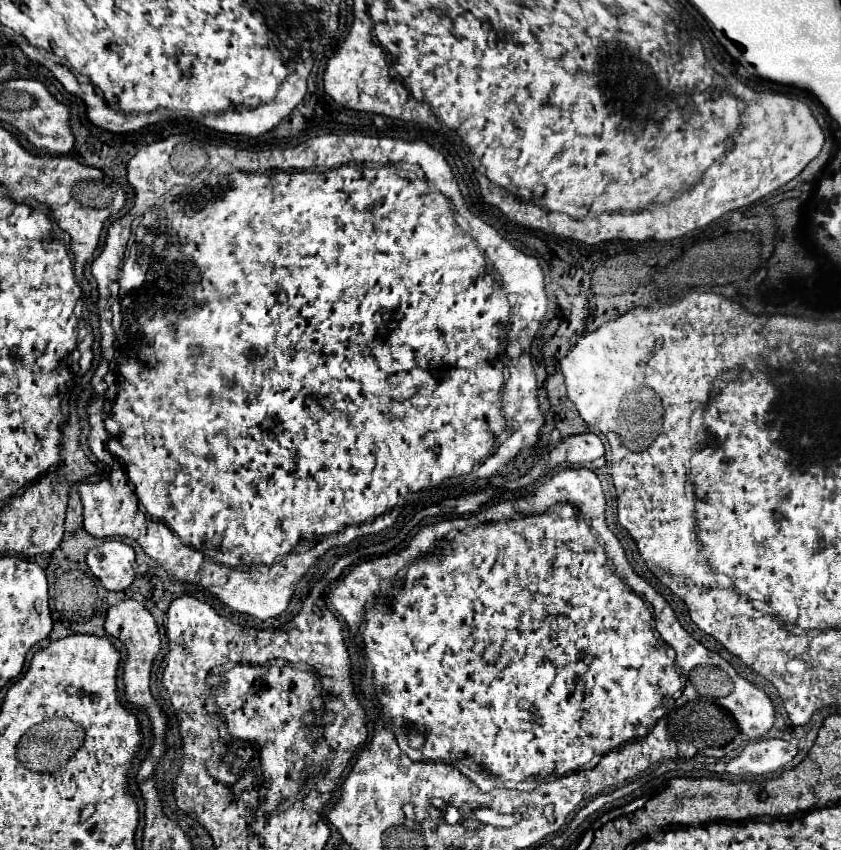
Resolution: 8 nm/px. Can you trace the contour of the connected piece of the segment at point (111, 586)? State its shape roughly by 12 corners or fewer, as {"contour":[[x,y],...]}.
{"contour":[[105,541],[87,565],[107,591],[125,591],[135,579],[135,551]]}

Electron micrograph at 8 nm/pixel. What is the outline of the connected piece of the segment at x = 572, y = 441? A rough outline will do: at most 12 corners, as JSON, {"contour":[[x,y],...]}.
{"contour":[[595,433],[565,437],[549,457],[549,467],[591,463],[603,457]]}

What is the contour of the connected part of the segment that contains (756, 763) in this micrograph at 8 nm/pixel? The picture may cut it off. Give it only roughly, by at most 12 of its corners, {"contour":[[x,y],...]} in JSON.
{"contour":[[759,739],[727,763],[737,777],[783,769],[799,749]]}

